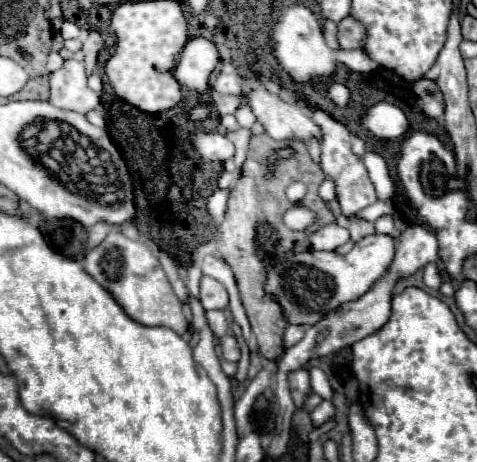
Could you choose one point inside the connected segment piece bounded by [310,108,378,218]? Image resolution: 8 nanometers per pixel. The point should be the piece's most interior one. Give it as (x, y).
(354, 191)

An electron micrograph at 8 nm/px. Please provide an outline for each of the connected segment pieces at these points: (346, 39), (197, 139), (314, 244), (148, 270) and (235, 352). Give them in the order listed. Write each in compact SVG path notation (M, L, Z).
M340 20L338 22L338 44L342 50L356 50L364 46L364 32L360 32L360 24L356 20Z
M196 132L190 136L190 142L202 160L224 162L234 156L234 144L224 134L218 132L210 132L210 134Z
M328 224L314 234L310 234L310 248L312 250L336 250L338 246L346 244L350 240L350 234L346 228Z
M110 232L96 248L88 250L84 260L84 270L106 290L114 294L118 304L126 310L130 318L144 326L166 326L176 334L184 334L188 322L182 314L182 304L172 292L172 286L152 254L150 246L142 240L130 240L122 232Z
M224 336L222 338L222 358L230 360L230 362L240 360L240 346L238 346L234 336Z

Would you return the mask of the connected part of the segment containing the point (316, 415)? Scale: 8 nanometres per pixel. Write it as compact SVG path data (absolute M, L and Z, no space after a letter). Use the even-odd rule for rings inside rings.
M322 400L310 414L310 420L312 420L312 426L318 428L322 426L326 420L330 420L334 416L334 406L330 400Z

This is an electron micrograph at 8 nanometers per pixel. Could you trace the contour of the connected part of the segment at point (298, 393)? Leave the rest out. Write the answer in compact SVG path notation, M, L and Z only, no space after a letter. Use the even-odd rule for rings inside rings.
M300 368L300 370L294 370L288 374L288 384L290 384L290 392L292 392L292 400L298 408L302 408L304 404L304 398L308 396L310 392L310 376L308 376L308 370Z

